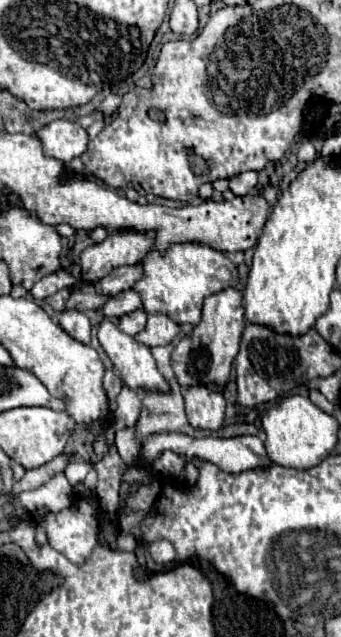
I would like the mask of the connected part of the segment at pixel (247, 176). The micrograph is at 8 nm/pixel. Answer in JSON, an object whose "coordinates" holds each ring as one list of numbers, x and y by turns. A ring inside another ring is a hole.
{"coordinates":[[246,171,244,175,236,175,236,177,232,177,229,182,230,191,232,191,234,195,238,195,238,197,244,197,244,195,248,195,248,193,256,187,256,183,258,183,258,175,256,175,254,171]]}

